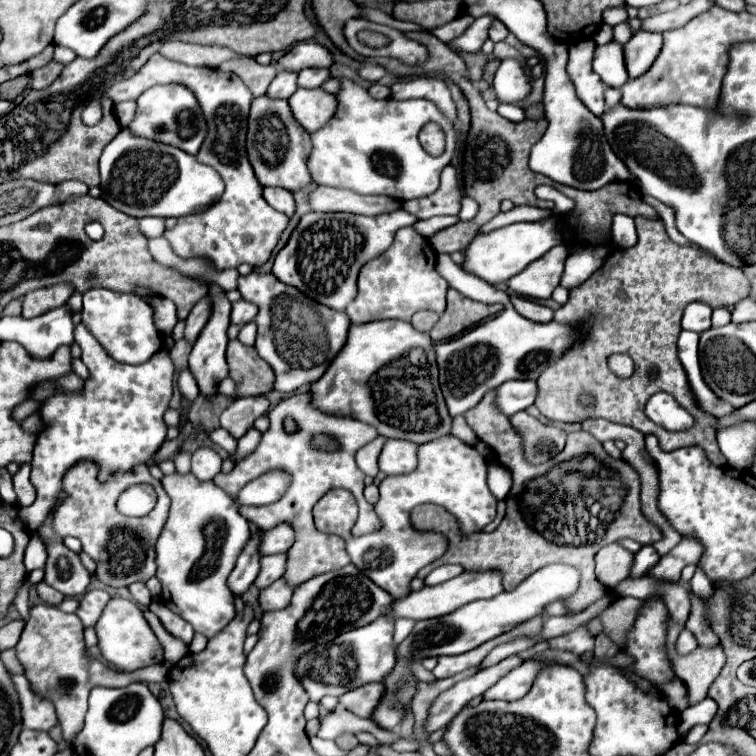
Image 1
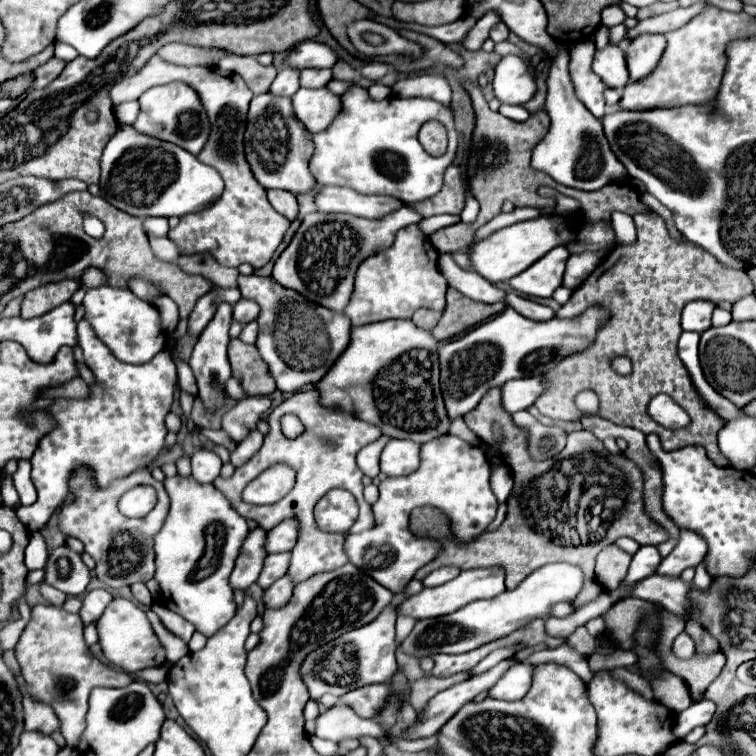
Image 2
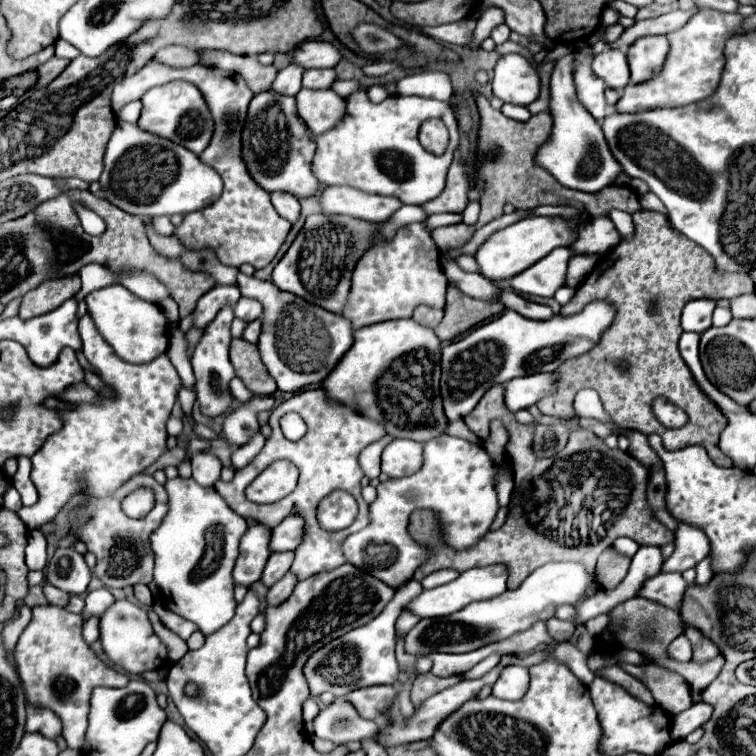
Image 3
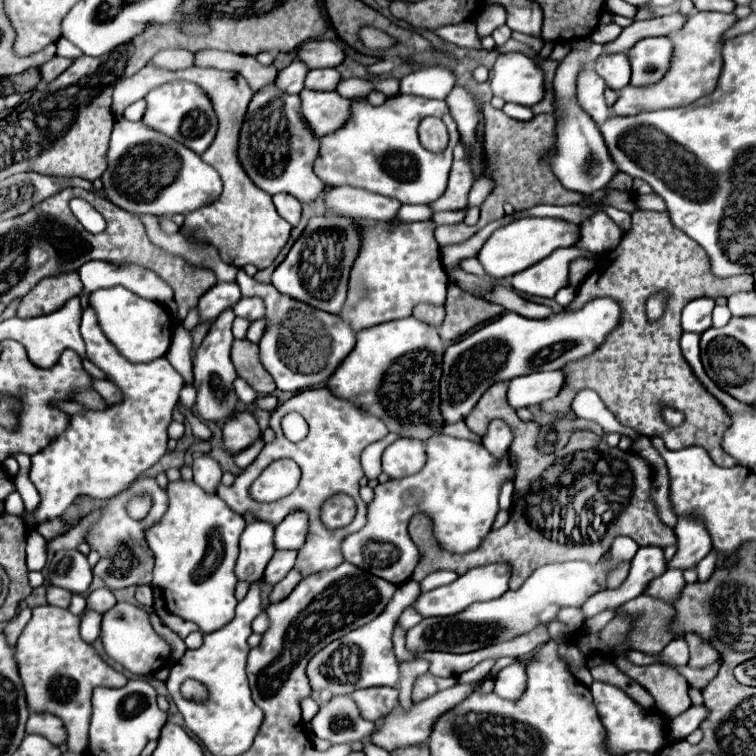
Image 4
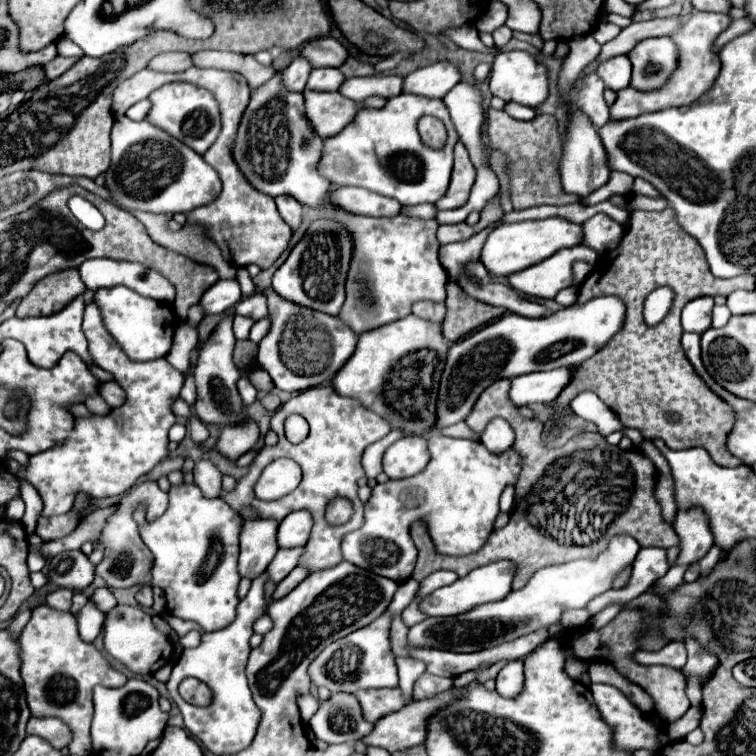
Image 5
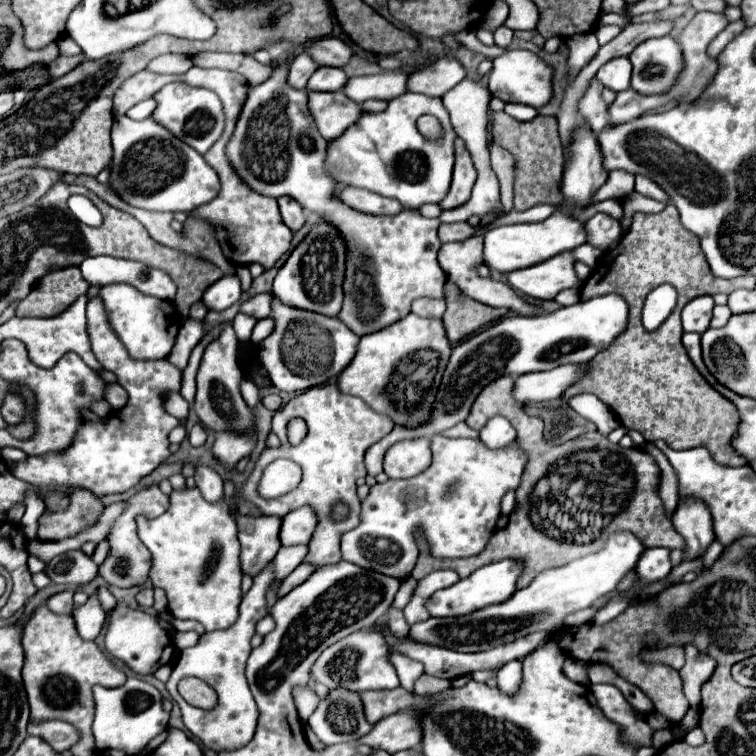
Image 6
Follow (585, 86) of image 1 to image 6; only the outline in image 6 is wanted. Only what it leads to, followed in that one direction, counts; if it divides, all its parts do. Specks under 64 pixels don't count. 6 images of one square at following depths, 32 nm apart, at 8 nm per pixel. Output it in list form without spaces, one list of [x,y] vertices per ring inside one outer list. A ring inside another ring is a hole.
[[[594,78],[592,84],[590,84],[590,90],[584,94],[584,98],[580,100],[578,104],[578,110],[580,110],[580,116],[582,120],[586,122],[586,126],[598,134],[604,126],[606,126],[606,104],[600,96],[600,90],[602,90],[602,84]]]

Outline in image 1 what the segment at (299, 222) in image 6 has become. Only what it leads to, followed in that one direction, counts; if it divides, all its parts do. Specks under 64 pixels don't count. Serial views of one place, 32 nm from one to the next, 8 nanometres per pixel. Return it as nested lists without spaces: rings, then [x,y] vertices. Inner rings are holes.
[[[264,188],[264,198],[266,198],[268,204],[270,204],[272,208],[276,208],[278,212],[286,214],[288,218],[294,216],[296,204],[294,204],[292,192],[288,192],[288,190],[284,190],[284,188]]]

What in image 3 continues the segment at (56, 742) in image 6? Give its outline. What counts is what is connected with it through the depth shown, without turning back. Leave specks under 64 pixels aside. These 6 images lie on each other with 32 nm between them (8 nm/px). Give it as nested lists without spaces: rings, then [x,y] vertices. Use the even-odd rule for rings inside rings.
[[[26,704],[28,708],[28,720],[26,720],[26,732],[38,732],[50,740],[58,740],[62,736],[62,722],[58,720],[58,716],[54,712],[48,712],[44,708],[32,708],[30,704]]]

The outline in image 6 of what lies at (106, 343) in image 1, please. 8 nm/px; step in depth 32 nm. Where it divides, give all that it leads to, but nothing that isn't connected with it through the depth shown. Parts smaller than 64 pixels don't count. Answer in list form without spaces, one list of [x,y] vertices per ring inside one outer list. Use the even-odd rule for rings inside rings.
[[[108,284],[100,290],[100,296],[106,304],[106,312],[114,332],[118,332],[118,338],[134,358],[160,360],[170,356],[180,330],[178,324],[182,324],[182,316],[178,314],[174,302],[142,294],[130,284]]]

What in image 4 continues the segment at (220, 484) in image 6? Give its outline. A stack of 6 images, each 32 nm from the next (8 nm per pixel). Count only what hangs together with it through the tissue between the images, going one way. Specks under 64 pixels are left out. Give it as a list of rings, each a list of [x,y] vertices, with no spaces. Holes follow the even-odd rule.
[[[198,456],[194,460],[194,482],[208,494],[216,494],[220,478],[222,478],[222,470],[218,466],[216,460],[212,460],[210,456]]]

